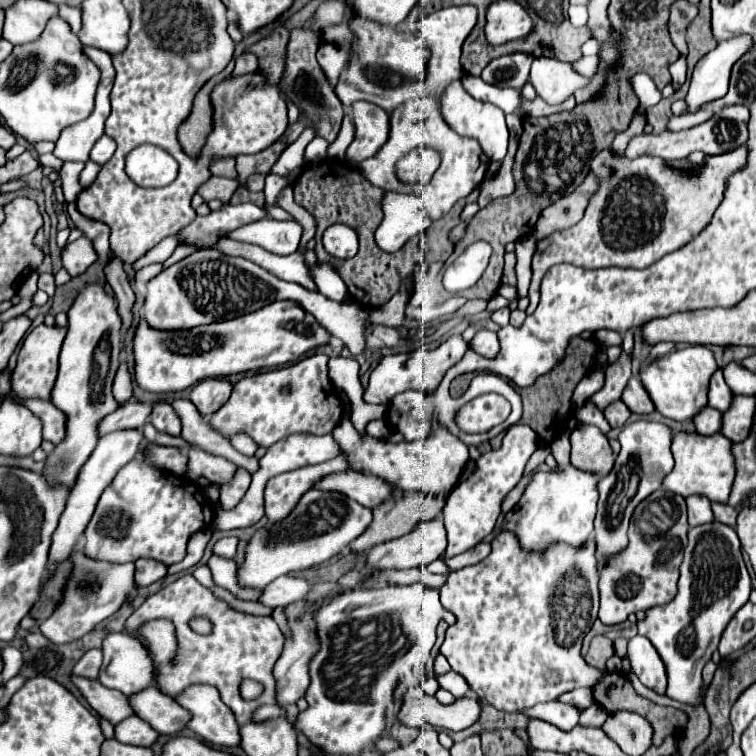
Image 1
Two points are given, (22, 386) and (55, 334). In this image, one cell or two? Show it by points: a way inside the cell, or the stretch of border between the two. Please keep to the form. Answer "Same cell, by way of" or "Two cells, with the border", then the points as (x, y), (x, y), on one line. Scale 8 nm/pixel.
Same cell, by way of (31, 386), (35, 374)

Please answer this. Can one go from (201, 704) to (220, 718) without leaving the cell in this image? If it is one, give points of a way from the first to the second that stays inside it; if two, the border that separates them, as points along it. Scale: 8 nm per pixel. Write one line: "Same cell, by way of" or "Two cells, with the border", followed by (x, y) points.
Same cell, by way of (209, 717)

